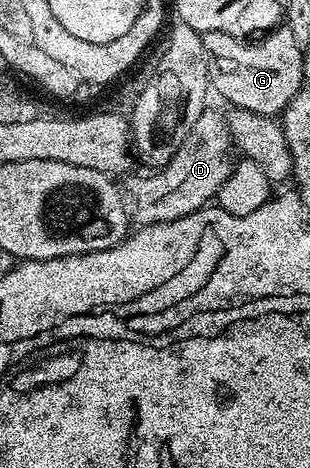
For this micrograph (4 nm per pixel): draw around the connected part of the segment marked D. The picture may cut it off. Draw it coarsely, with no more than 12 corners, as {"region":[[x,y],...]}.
{"region":[[206,107],[179,151],[123,192],[138,226],[206,208],[233,171],[226,114]]}

